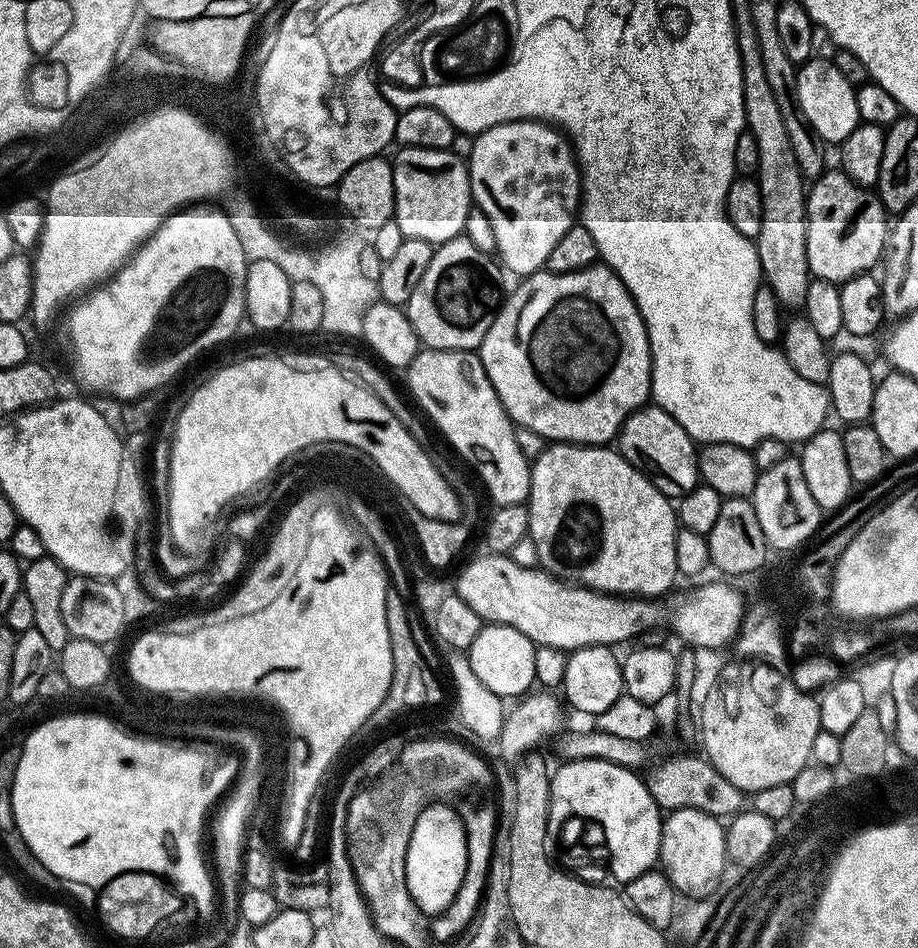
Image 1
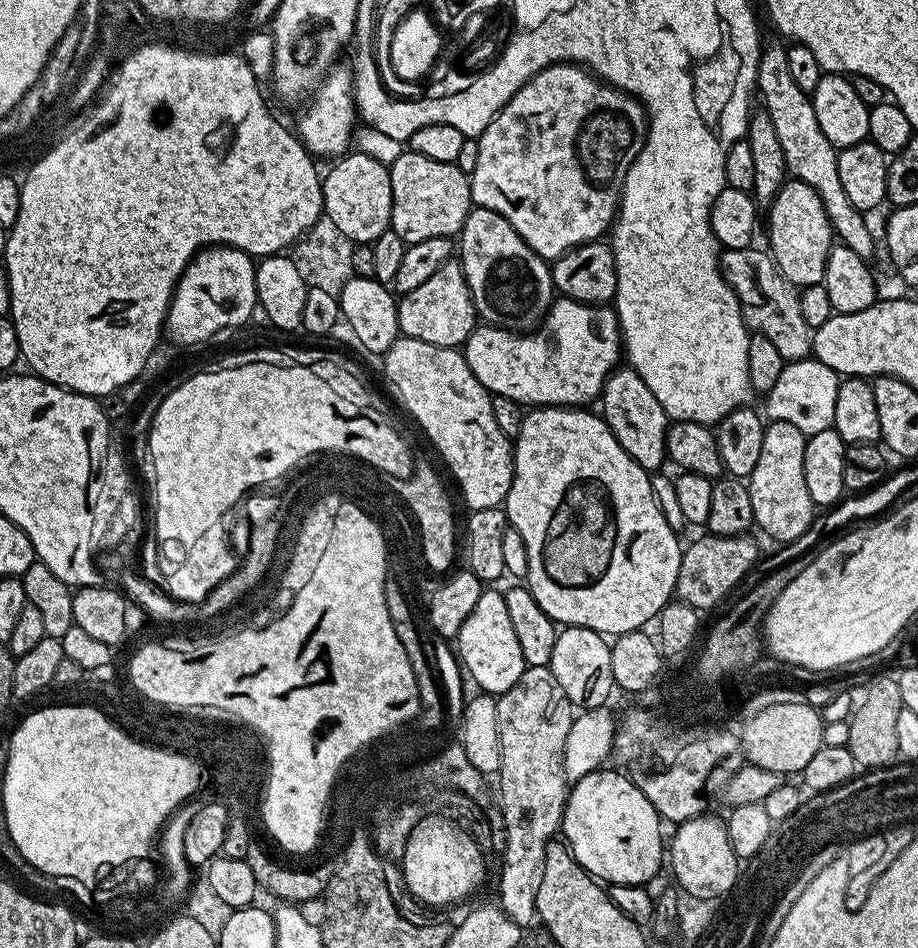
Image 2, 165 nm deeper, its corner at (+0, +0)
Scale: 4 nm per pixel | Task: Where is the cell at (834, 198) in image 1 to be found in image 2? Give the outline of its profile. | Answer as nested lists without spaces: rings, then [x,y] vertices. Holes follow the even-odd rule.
[[[785,179],[778,194],[767,205],[768,212],[768,244],[776,268],[797,289],[809,288],[824,283],[824,271],[828,255],[834,247],[834,233],[826,218],[826,210],[822,206],[822,198],[806,186],[801,180]]]

